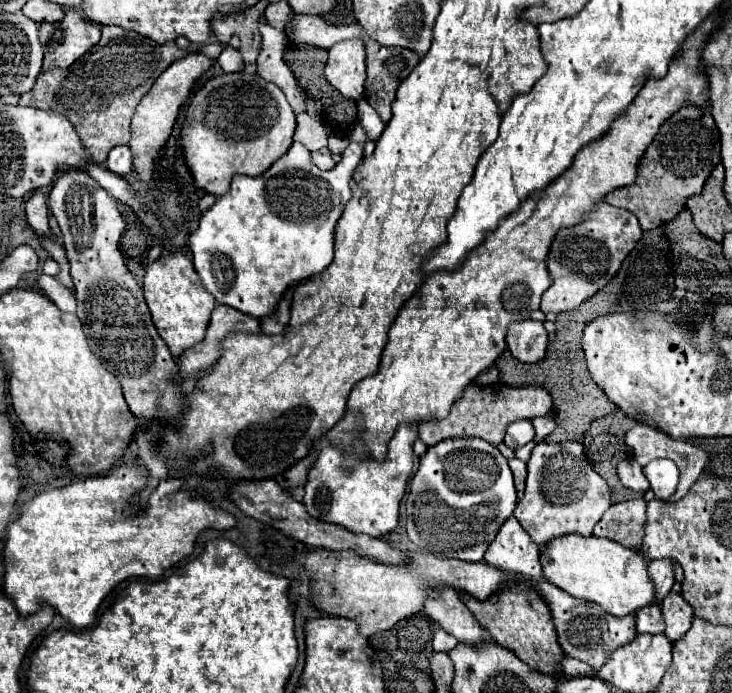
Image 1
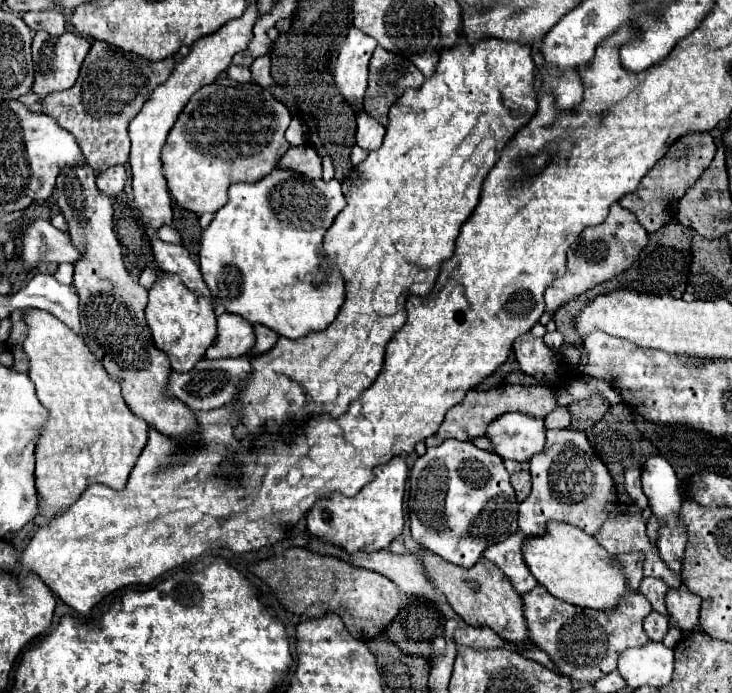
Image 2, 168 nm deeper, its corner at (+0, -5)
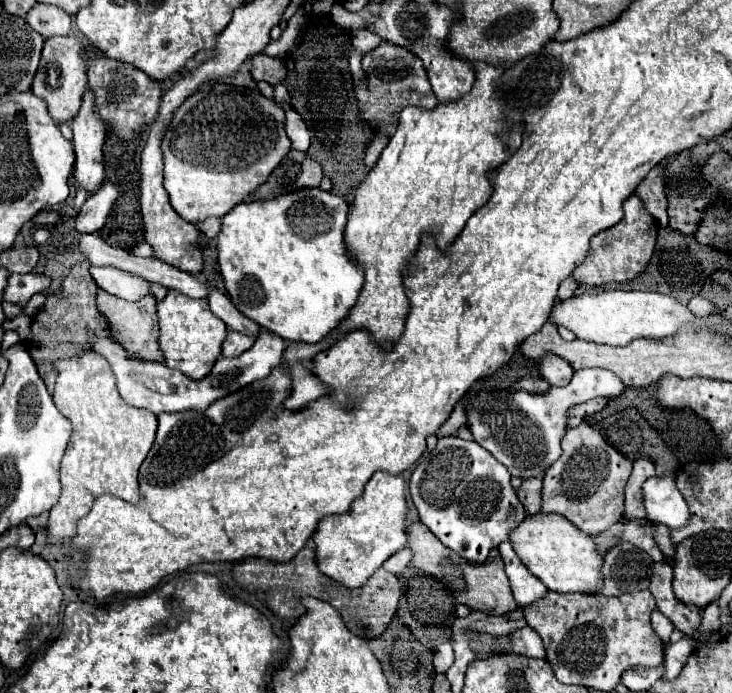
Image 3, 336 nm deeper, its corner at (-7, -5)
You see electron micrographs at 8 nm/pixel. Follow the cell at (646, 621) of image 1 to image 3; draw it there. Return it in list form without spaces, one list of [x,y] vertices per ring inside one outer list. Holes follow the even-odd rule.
[[[654,610],[652,612],[652,628],[654,632],[662,638],[662,642],[668,642],[672,630],[674,630],[674,624],[660,612],[660,610]]]

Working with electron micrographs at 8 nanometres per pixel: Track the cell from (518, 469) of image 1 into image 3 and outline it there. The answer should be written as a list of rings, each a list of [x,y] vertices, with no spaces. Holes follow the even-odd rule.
[[[526,478],[516,492],[518,492],[518,498],[522,500],[522,504],[526,506],[528,514],[538,514],[540,512],[542,478]]]

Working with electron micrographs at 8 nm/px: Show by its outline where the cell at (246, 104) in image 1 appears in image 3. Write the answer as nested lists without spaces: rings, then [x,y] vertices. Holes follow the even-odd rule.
[[[214,84],[190,96],[162,140],[164,188],[172,208],[188,222],[202,222],[248,200],[290,150],[284,120],[284,110],[260,90]]]

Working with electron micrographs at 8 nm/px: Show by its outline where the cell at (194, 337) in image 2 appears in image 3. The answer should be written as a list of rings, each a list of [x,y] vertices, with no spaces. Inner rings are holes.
[[[168,290],[166,298],[158,302],[158,328],[160,328],[160,350],[164,354],[164,364],[168,368],[176,368],[192,380],[204,378],[216,358],[222,352],[222,342],[226,338],[226,324],[220,318],[210,314],[206,300],[186,298],[178,290]]]

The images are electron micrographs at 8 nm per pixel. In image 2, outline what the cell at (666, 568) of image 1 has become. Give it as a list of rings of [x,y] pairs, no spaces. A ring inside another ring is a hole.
[[[643,578],[641,586],[639,586],[639,592],[647,596],[647,600],[653,606],[653,610],[659,612],[659,614],[665,614],[665,616],[669,616],[667,608],[665,608],[667,590],[669,590],[669,586],[663,580],[659,580],[659,578]]]

